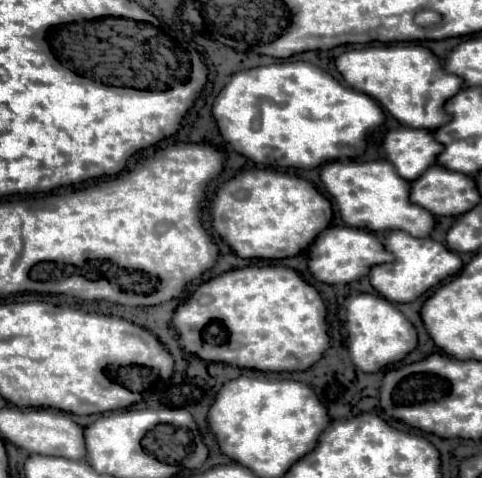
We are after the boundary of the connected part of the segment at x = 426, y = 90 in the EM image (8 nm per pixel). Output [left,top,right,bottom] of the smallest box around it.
[335,43,463,131]

